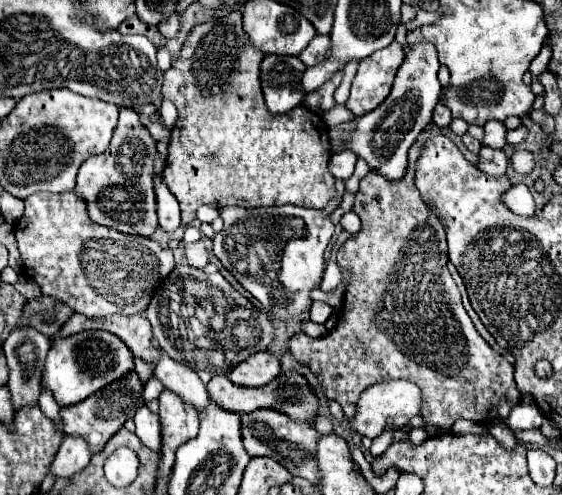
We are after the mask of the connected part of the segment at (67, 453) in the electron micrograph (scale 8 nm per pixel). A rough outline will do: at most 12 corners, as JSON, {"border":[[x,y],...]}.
{"border":[[65,435],[51,471],[73,477],[91,461],[83,437]]}

